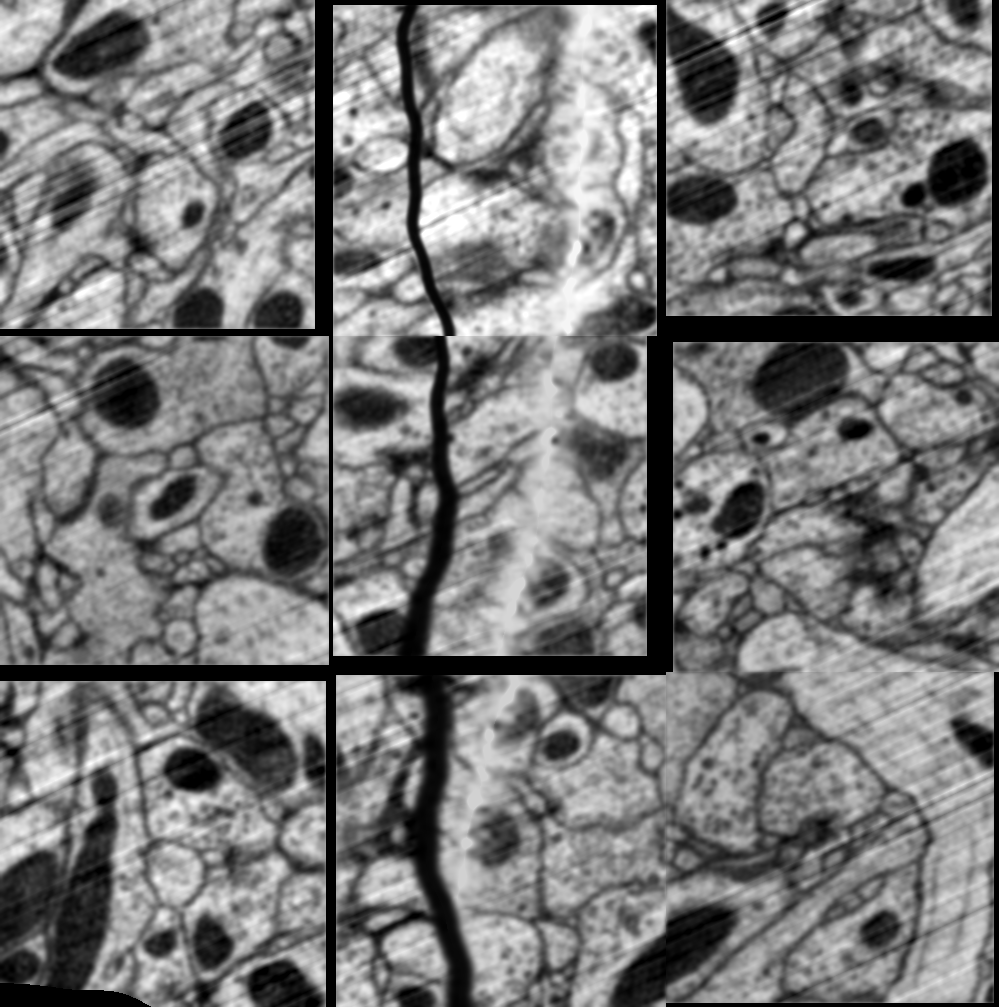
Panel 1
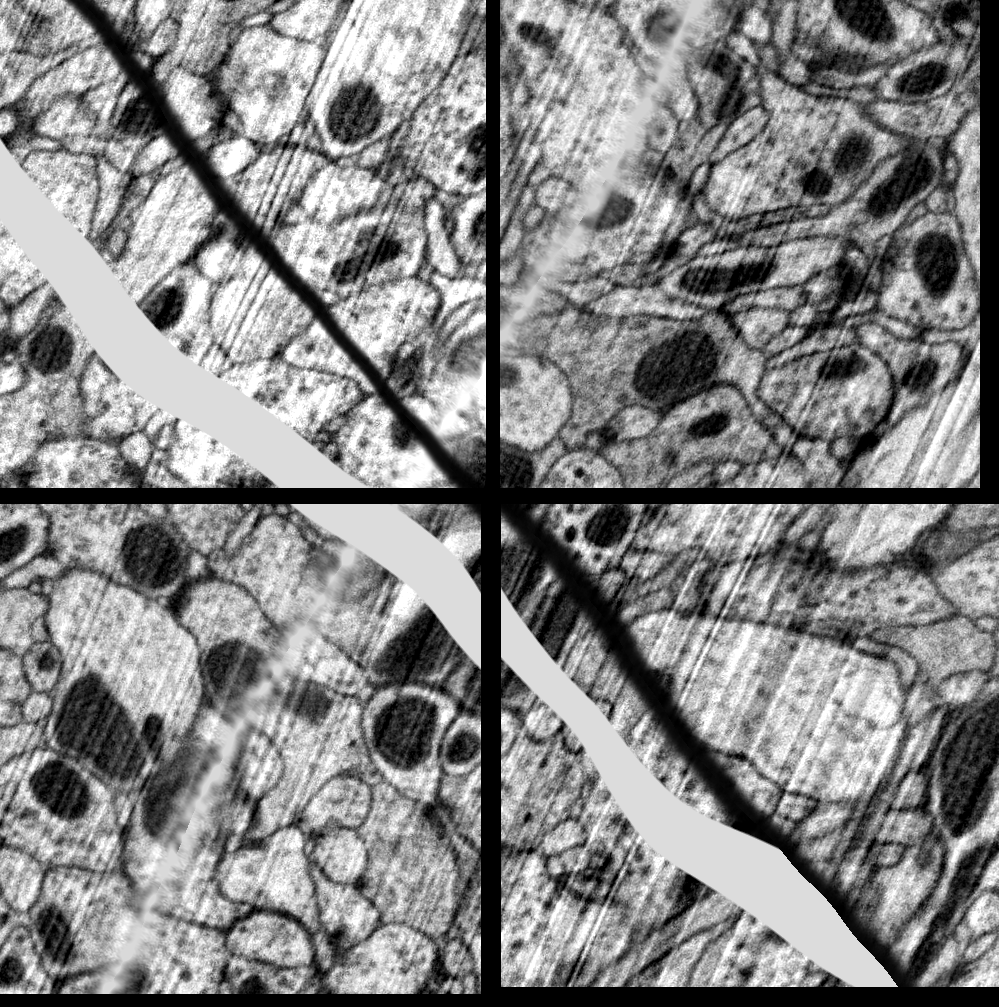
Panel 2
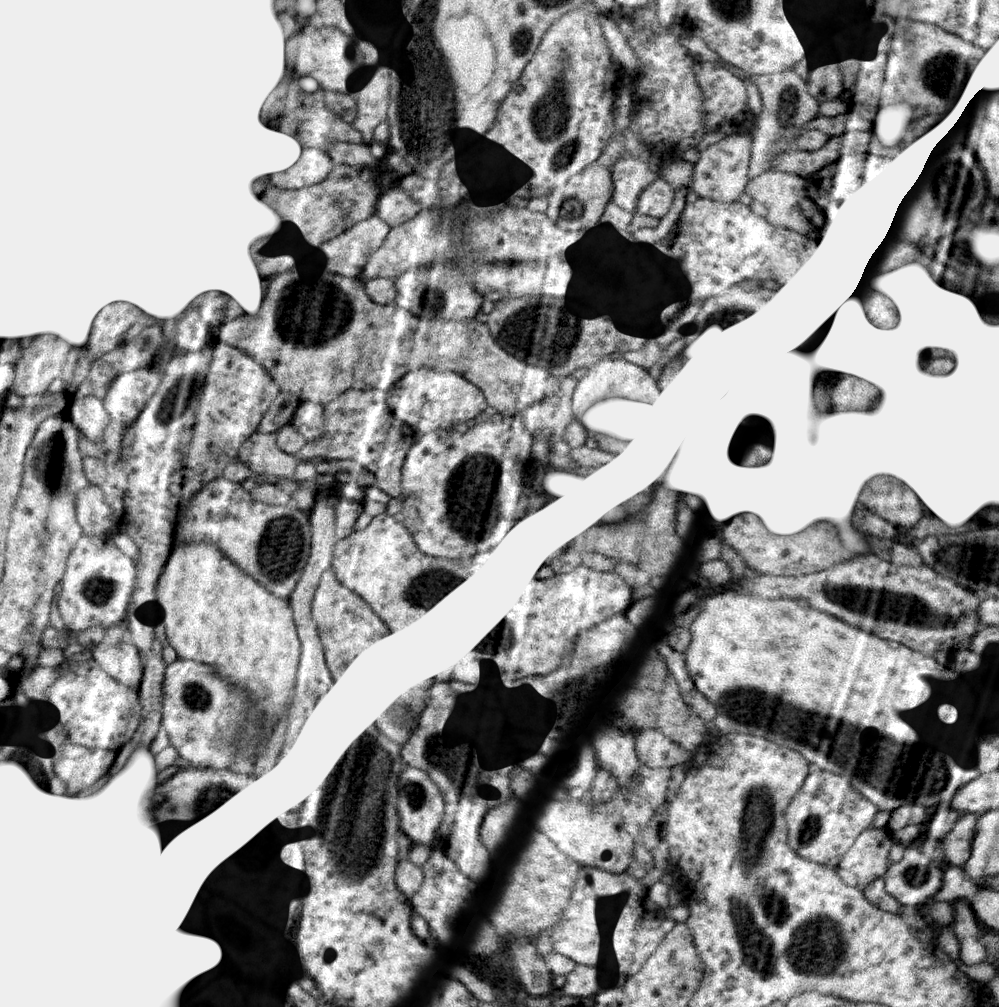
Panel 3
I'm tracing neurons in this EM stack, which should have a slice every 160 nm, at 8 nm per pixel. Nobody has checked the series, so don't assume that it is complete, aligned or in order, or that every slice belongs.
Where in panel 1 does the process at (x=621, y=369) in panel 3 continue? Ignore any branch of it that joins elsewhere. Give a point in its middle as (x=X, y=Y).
(x=629, y=388)

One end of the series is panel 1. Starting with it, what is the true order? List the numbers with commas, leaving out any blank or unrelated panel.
1, 2, 3

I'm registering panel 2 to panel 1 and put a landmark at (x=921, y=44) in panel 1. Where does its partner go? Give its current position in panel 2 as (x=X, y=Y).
(x=808, y=36)

